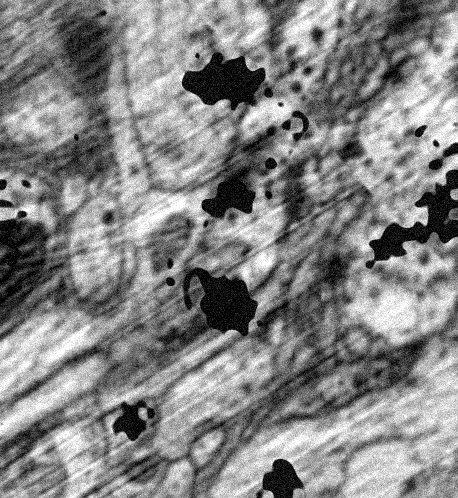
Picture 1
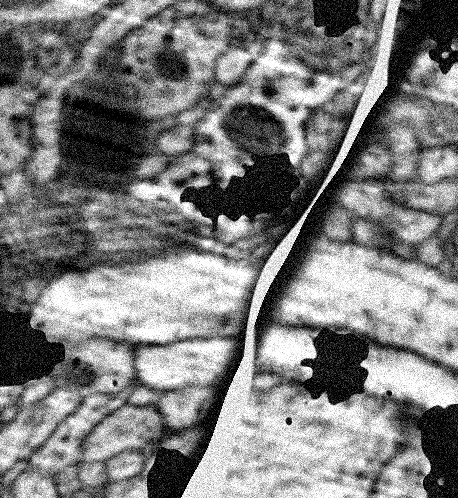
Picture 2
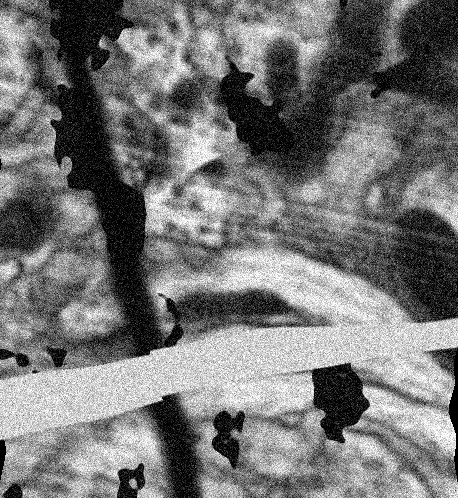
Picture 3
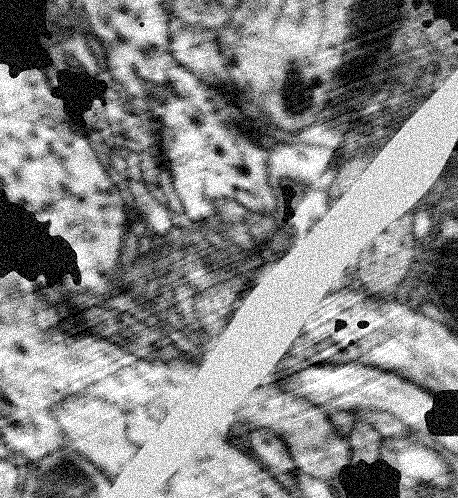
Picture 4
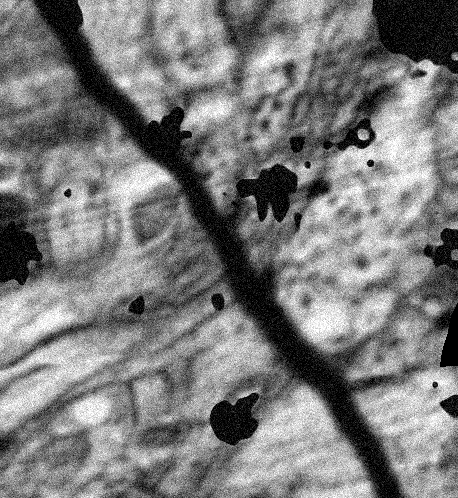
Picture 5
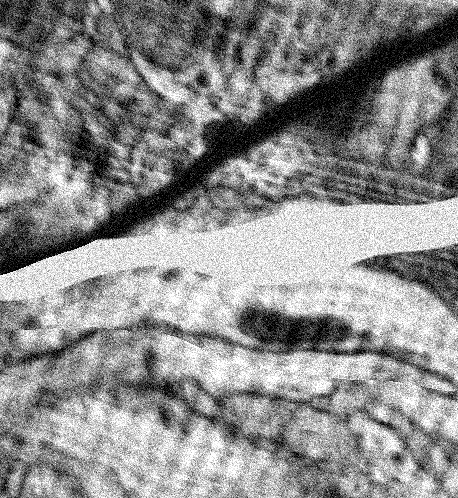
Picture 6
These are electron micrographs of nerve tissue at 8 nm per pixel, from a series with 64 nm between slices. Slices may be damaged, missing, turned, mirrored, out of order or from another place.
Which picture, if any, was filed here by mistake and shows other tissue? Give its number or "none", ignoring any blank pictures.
none

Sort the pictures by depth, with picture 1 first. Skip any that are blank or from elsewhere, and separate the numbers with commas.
1, 5, 4, 3, 6, 2

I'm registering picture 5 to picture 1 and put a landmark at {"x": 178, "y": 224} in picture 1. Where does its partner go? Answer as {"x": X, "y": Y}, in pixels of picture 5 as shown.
{"x": 165, "y": 193}

